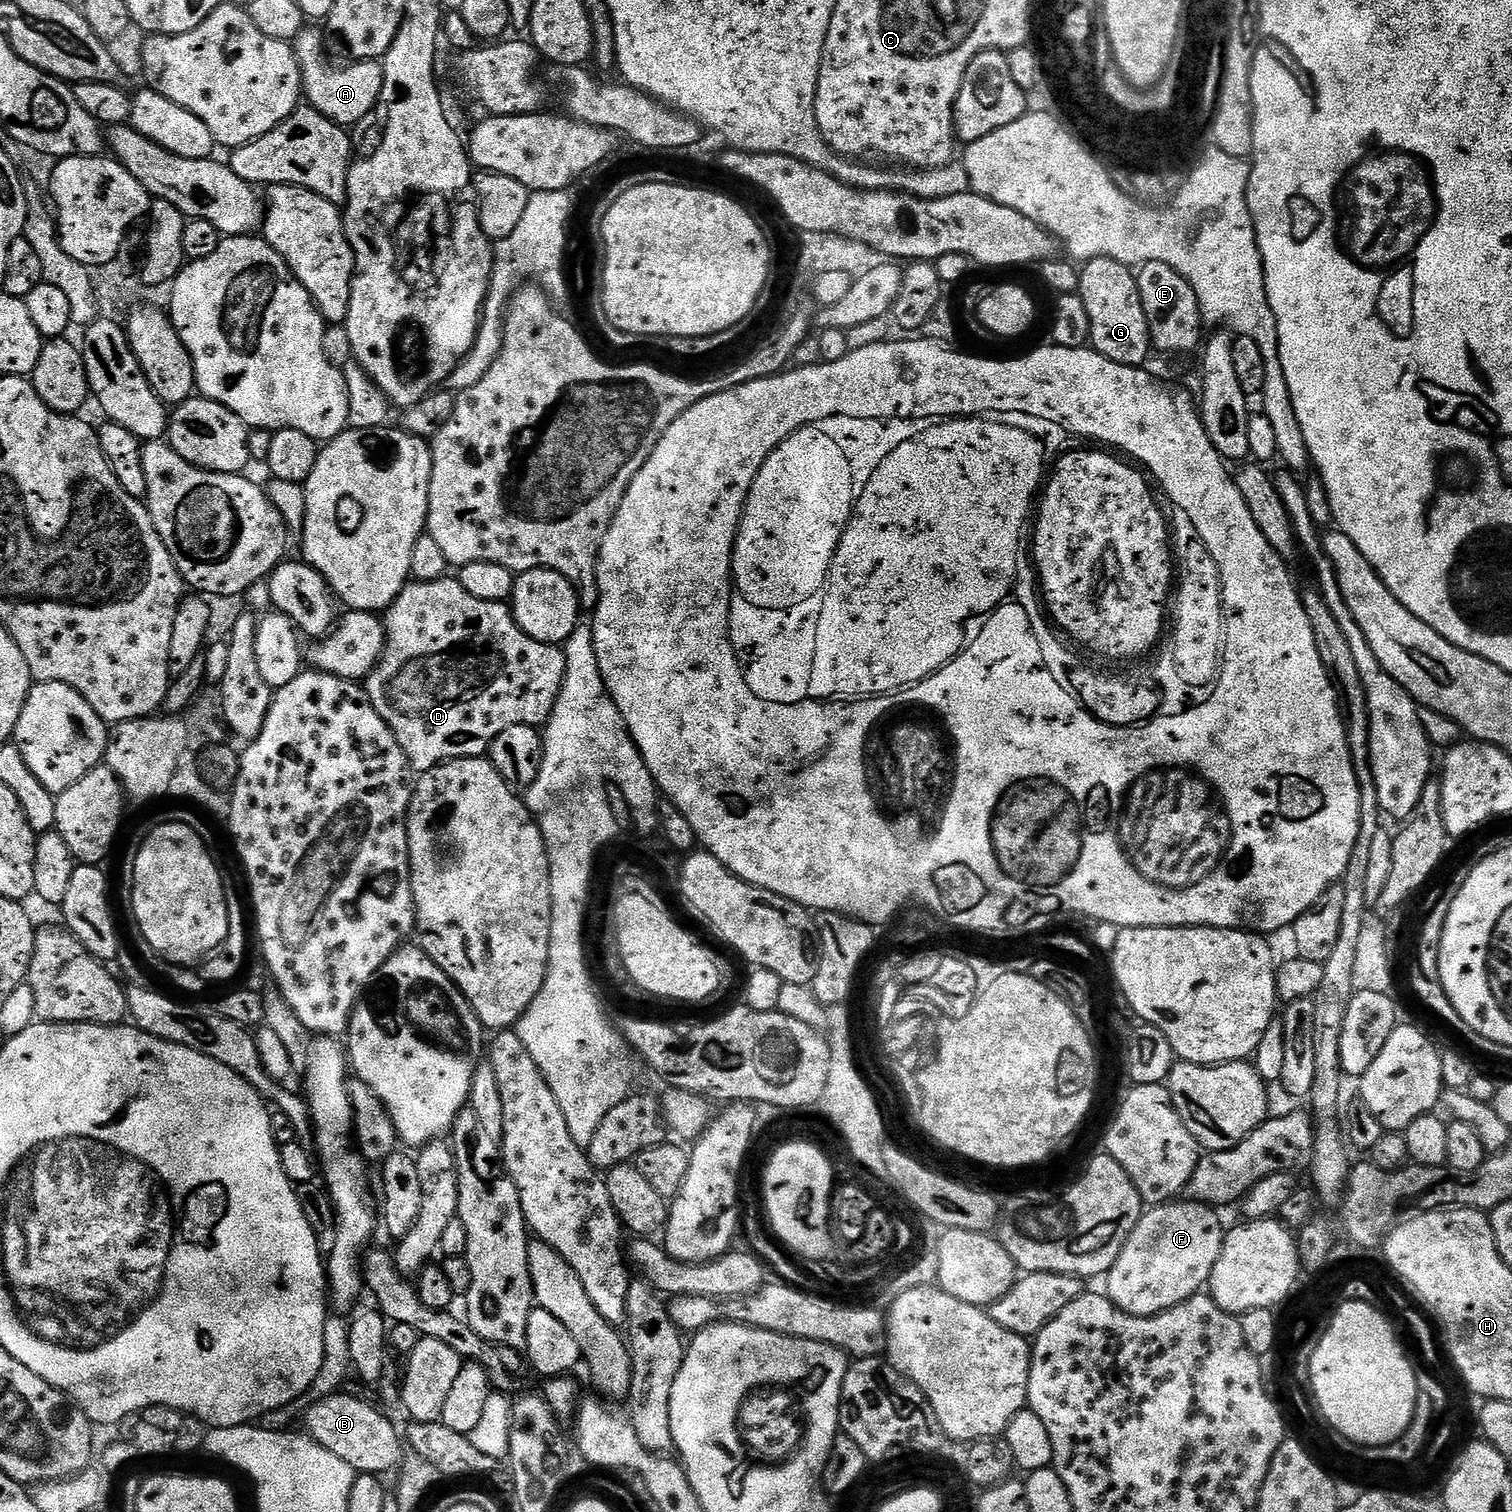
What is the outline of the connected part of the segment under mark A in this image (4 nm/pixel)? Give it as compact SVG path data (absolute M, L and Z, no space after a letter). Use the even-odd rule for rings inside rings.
M308 30L301 32L294 44L296 61L300 64L300 79L306 82L307 103L338 125L355 126L359 124L372 113L373 106L378 102L378 94L382 94L383 63L376 60L357 60L345 63L345 68L316 68L312 72L310 32Z

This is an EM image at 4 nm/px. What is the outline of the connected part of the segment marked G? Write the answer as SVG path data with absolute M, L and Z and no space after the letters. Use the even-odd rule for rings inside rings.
M1094 258L1087 261L1079 269L1080 287L1078 294L1086 306L1086 314L1090 314L1090 341L1091 347L1101 352L1106 358L1110 358L1119 364L1125 364L1131 368L1144 366L1153 351L1150 330L1146 310L1142 310L1142 298L1138 294L1136 285L1136 272L1129 265L1122 262L1114 262L1110 258Z

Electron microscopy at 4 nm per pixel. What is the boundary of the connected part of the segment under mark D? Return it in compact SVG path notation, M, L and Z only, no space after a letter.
M445 578L434 582L417 580L409 582L403 588L396 601L383 613L382 619L385 634L384 653L380 655L380 661L376 664L375 670L368 675L366 691L374 710L378 710L386 726L394 730L394 734L408 754L409 765L415 771L417 768L417 773L429 772L430 769L437 768L440 764L450 760L465 760L471 756L483 757L488 747L494 742L494 738L498 738L502 730L510 730L510 726L519 724L543 726L548 723L564 681L566 670L564 649L558 644L543 644L537 640L531 640L516 624L511 607L507 603L482 602L482 598L474 598L474 594L466 594L466 590L462 590L459 579L456 578Z

